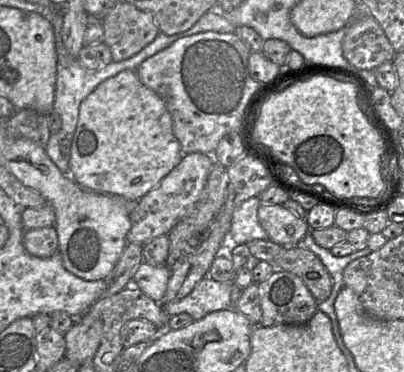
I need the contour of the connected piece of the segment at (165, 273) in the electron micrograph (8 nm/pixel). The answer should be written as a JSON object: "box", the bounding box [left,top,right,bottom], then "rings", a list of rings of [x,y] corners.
{"box":[132,262,170,302],"rings":[[[144,262],[136,270],[132,281],[146,296],[160,302],[167,290],[170,268],[165,265],[151,266]]]}

